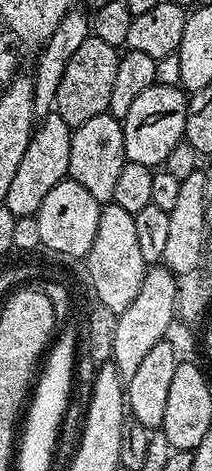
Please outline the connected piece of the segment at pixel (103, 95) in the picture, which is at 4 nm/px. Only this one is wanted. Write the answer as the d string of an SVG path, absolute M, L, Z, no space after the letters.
M89 34L88 39L82 41L82 45L78 45L74 57L70 57L66 64L66 71L62 73L54 104L55 114L60 115L68 127L78 128L90 121L90 117L98 117L107 112L120 57L121 52L117 48L106 45L106 41L94 34Z

